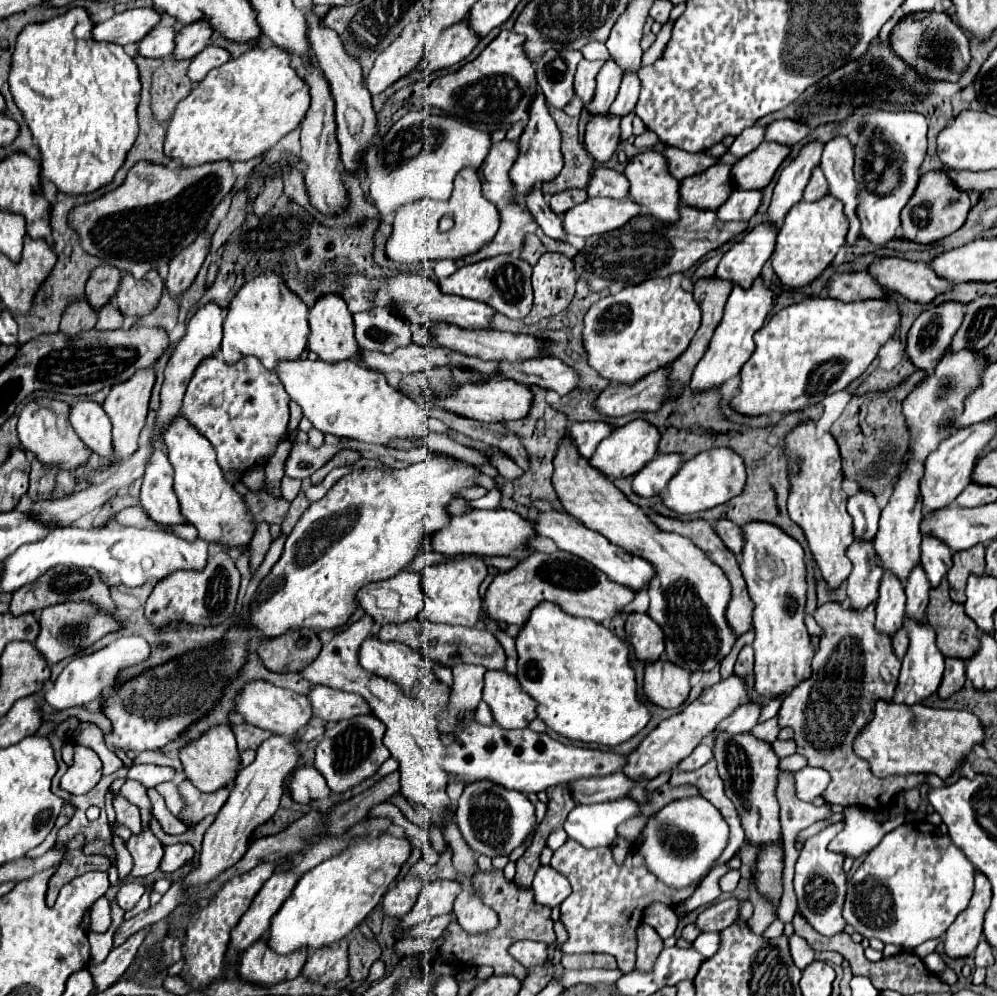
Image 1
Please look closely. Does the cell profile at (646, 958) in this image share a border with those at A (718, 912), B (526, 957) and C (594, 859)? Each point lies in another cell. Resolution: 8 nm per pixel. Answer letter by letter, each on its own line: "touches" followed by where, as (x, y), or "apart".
A: apart
B: apart
C: touches (636, 944)

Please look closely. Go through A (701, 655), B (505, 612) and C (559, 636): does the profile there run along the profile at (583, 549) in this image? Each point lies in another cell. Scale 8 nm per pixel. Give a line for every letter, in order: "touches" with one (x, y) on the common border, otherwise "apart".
A: touches (615, 544)
B: touches (597, 569)
C: apart

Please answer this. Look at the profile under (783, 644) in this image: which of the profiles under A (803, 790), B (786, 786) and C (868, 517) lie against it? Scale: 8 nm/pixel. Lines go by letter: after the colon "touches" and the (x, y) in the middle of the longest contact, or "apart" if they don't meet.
A: apart
B: apart
C: apart

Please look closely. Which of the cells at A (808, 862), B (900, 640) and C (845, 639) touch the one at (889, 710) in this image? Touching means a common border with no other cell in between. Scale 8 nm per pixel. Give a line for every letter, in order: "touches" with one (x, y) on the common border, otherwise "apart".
A: apart
B: apart
C: touches (867, 760)

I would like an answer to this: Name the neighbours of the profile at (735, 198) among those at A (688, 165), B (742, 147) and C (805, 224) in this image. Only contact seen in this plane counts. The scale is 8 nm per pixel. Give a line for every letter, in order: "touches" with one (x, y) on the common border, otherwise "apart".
A: apart
B: apart
C: apart

